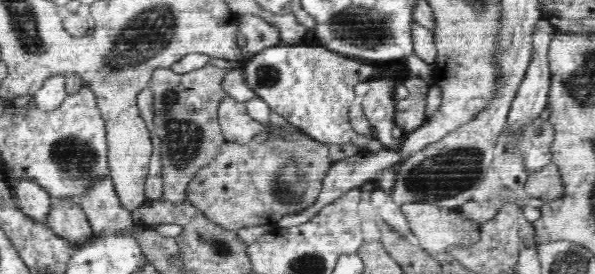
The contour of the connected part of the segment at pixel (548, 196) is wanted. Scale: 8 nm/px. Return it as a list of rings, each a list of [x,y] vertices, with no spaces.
[[[551,162],[537,174],[532,174],[524,186],[525,194],[541,198],[545,203],[563,198],[566,193],[558,164]]]

